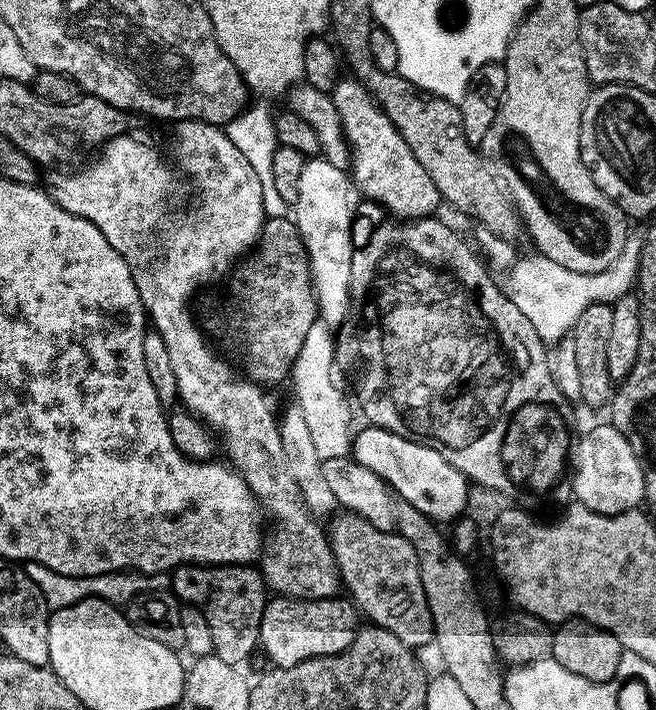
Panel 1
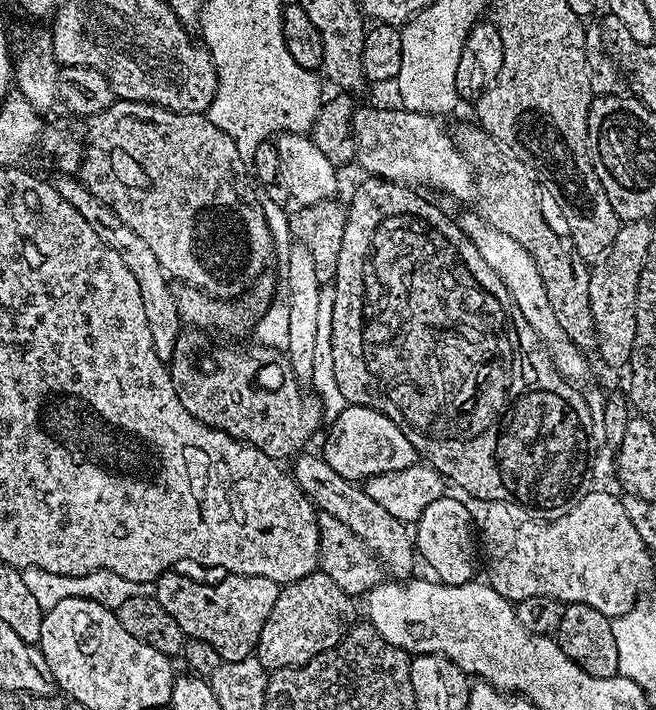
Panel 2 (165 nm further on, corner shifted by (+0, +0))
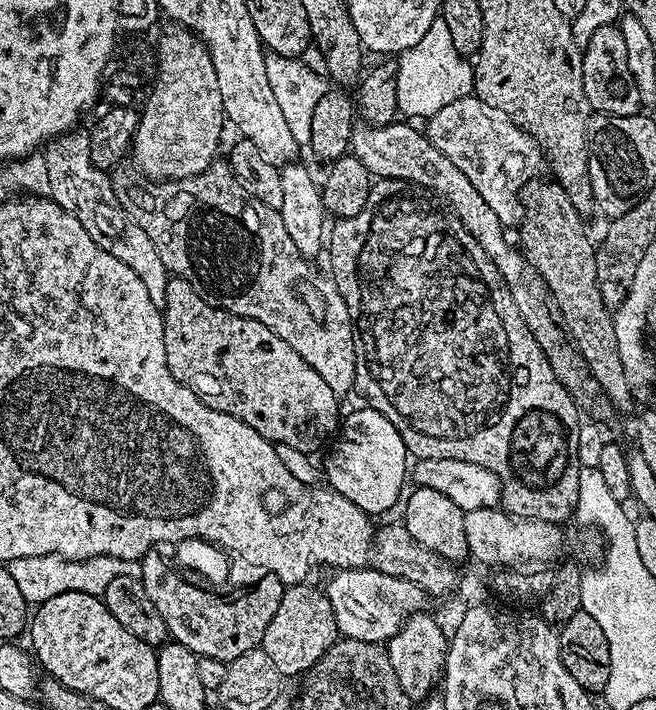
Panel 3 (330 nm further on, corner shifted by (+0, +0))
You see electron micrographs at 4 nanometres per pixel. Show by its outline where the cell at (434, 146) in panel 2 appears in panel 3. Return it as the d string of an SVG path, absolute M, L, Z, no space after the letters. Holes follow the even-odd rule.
M466 94L458 98L458 102L442 106L438 114L427 117L426 124L428 124L426 135L429 142L438 150L442 150L442 154L446 154L446 158L450 158L450 162L454 162L454 166L458 166L458 170L462 170L462 174L466 174L466 178L474 182L474 190L478 190L478 194L486 198L486 206L490 206L490 210L495 212L503 213L508 196L515 197L525 184L539 177L536 175L539 174L540 167L542 169L545 167L546 157L534 137L523 132L509 116L502 114L502 110L492 108L475 94Z

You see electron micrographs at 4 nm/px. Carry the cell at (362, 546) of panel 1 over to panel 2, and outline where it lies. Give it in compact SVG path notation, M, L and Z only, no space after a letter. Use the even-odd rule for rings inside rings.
M301 454L295 457L290 475L300 489L305 492L320 512L330 514L342 522L342 526L350 526L359 540L367 543L371 553L380 561L383 571L388 572L393 581L403 582L413 575L418 564L418 556L414 551L414 536L405 521L394 518L370 494L366 494L359 483L342 478L324 461L323 455L308 456Z

